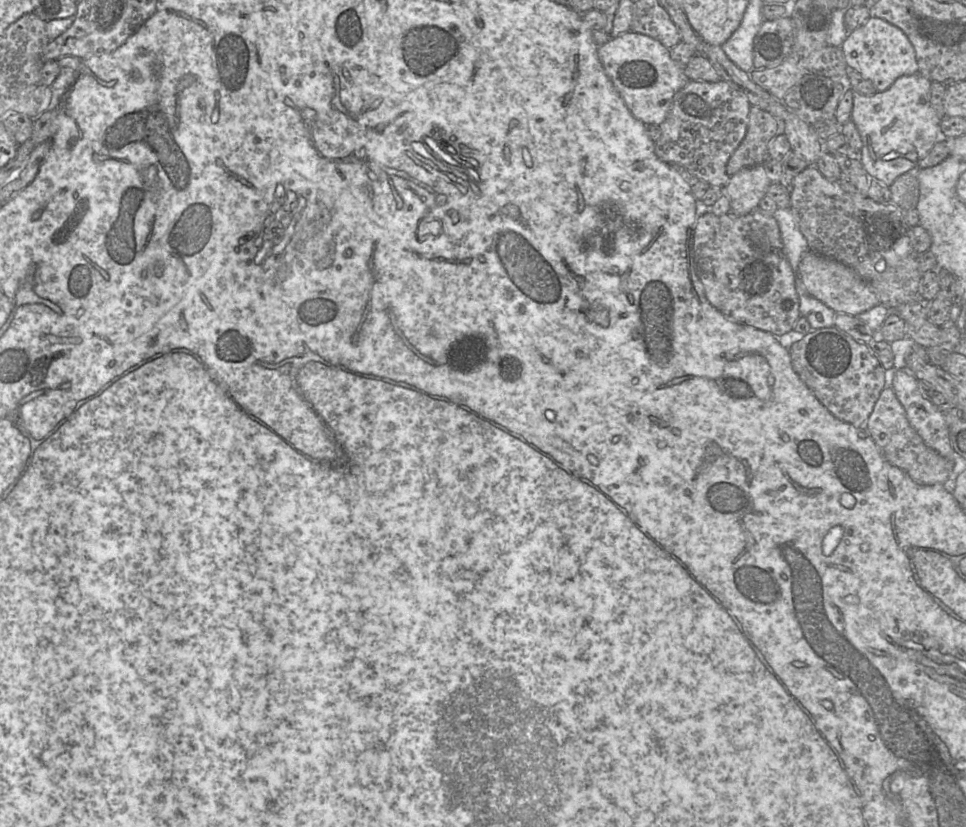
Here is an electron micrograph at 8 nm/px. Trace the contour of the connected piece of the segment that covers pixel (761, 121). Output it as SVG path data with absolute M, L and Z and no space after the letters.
M751 106L747 133L726 166L729 176L743 168L761 165L768 158L769 142L778 134L779 120L759 107Z

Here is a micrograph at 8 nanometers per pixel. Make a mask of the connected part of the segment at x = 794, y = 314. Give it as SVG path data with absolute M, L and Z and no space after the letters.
M754 210L746 215L701 213L693 229L692 261L707 302L724 318L780 337L793 330L800 317L795 273L783 252L780 229L773 216Z

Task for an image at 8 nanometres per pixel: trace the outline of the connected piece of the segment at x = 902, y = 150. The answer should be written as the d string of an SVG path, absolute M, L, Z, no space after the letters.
M919 73L899 77L887 90L872 96L853 92L851 121L855 124L863 143L859 159L870 177L890 186L894 180L917 167L918 162L942 138L940 120L930 104L931 81Z

